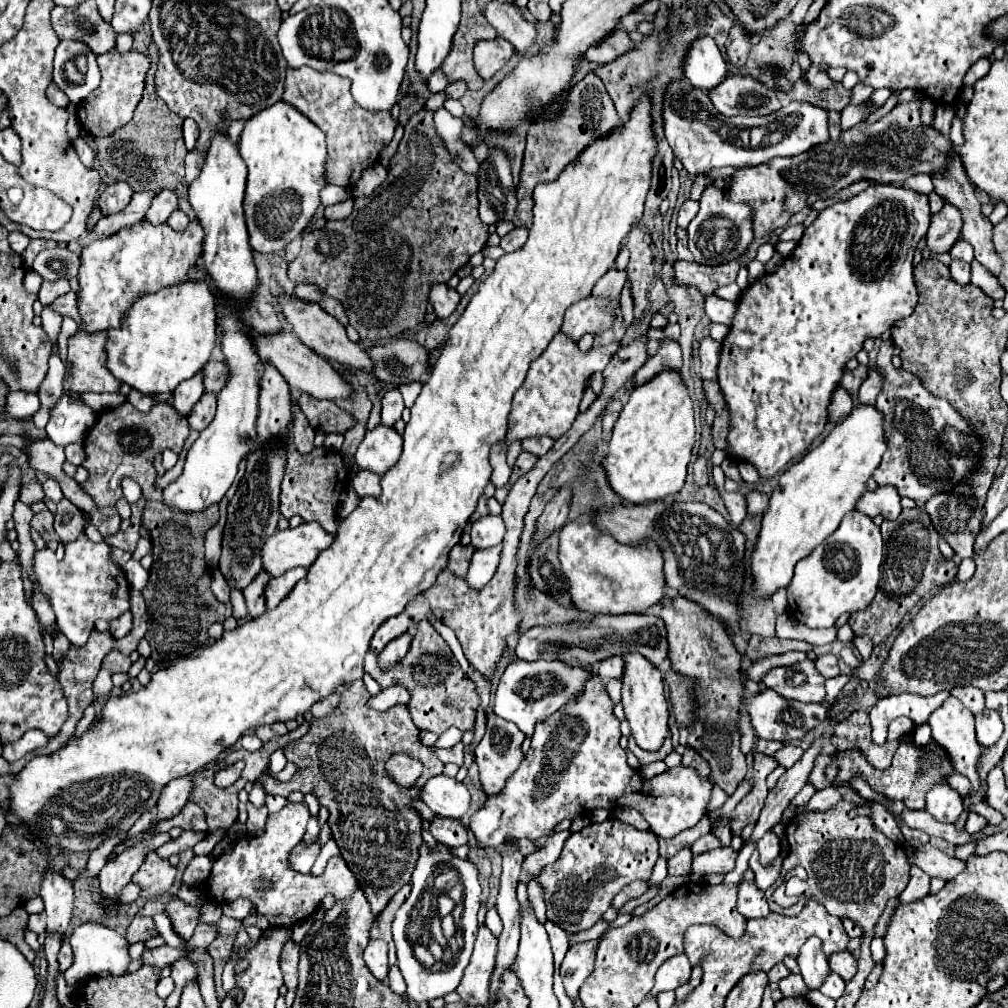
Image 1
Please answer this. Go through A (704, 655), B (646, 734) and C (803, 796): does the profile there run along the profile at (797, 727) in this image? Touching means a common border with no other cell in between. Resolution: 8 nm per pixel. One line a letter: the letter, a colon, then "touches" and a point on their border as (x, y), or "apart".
A: touches (743, 702)
B: apart
C: apart

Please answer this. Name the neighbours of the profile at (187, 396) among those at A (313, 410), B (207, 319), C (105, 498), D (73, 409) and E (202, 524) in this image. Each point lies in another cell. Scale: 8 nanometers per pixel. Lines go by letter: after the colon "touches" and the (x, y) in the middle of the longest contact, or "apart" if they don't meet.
A: apart
B: touches (185, 380)
C: touches (178, 412)
D: apart
E: apart

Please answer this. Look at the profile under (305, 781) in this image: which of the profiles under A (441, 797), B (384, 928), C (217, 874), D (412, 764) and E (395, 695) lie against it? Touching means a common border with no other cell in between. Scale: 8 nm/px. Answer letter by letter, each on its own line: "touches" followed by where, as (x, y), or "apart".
A: touches (434, 776)
B: touches (392, 896)
C: touches (349, 868)
D: touches (389, 772)
E: touches (383, 710)

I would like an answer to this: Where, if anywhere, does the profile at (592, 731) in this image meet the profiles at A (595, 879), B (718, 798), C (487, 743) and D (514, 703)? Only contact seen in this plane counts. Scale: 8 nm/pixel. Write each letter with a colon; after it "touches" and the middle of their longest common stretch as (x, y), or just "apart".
A: touches (655, 834)
B: touches (710, 799)
C: touches (509, 778)
D: touches (566, 701)

